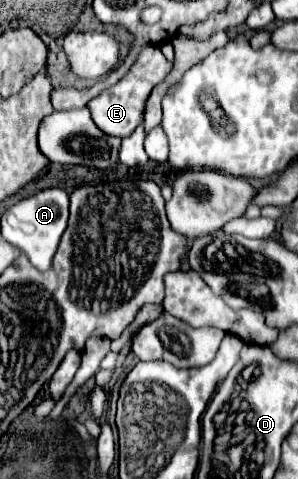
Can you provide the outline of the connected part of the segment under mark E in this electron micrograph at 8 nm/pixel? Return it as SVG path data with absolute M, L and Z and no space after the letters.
M144 46L136 64L128 70L128 74L114 88L102 92L100 96L96 96L88 102L88 108L92 112L92 120L96 122L96 126L108 136L118 136L118 138L130 136L134 132L134 128L138 124L142 124L142 112L144 112L146 98L150 96L152 88L168 76L172 66L174 64L164 58L164 54L160 52L158 46Z

